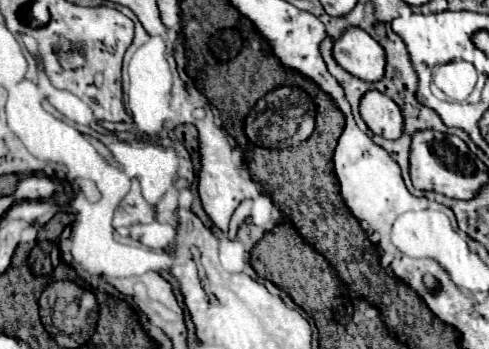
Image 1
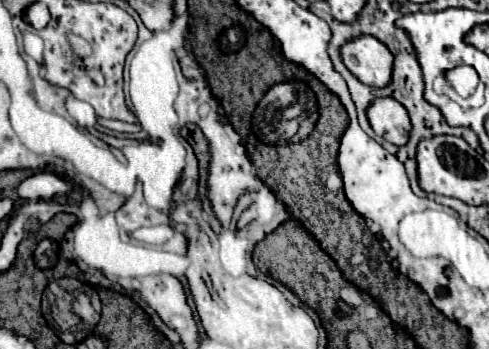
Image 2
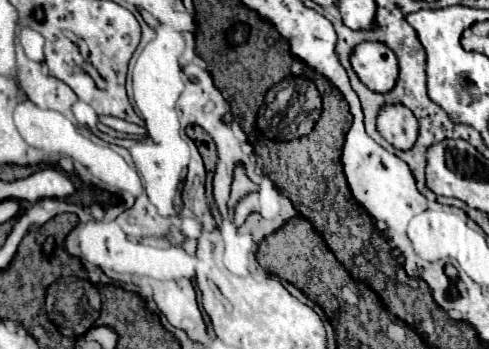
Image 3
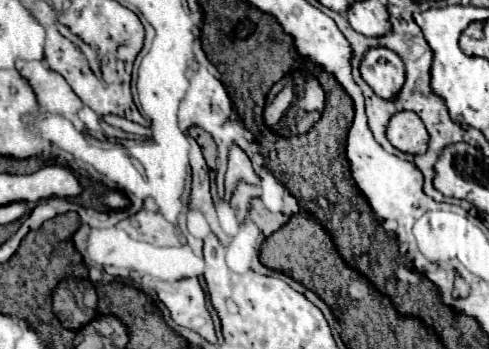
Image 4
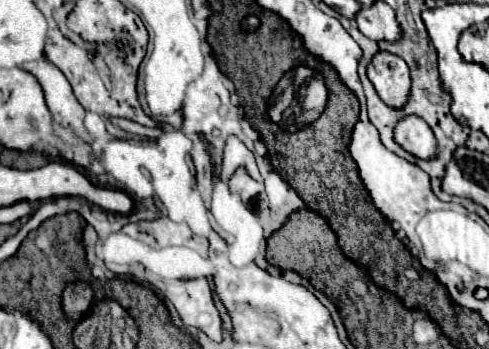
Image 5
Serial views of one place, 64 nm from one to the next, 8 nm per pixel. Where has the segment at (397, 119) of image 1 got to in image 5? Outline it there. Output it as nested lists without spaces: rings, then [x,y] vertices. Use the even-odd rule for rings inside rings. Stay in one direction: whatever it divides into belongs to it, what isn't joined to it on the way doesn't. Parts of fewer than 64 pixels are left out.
[[[404,116],[402,120],[398,120],[394,128],[394,140],[416,158],[428,160],[436,156],[434,132],[418,116]]]

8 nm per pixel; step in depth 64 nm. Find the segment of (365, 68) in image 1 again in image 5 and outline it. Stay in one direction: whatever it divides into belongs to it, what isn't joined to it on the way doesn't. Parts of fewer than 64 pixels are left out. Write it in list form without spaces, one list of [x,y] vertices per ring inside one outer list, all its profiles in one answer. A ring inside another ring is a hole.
[[[376,52],[366,68],[368,80],[378,96],[392,108],[402,108],[410,94],[410,70],[406,62],[390,52]]]

